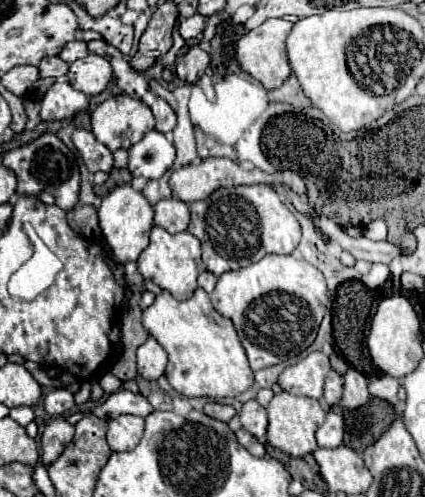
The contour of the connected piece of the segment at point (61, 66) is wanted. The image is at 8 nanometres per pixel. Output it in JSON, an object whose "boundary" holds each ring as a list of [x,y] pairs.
{"boundary":[[[50,56],[50,58],[44,58],[38,66],[40,70],[40,78],[46,78],[46,76],[54,76],[54,78],[62,78],[66,76],[68,72],[68,64],[64,60],[60,60],[58,56]]]}

